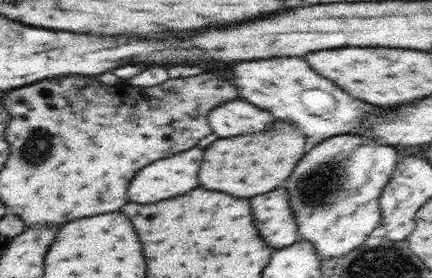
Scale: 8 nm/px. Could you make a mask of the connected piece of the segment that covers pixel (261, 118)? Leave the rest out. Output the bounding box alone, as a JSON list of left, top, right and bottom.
[208,100,276,138]

